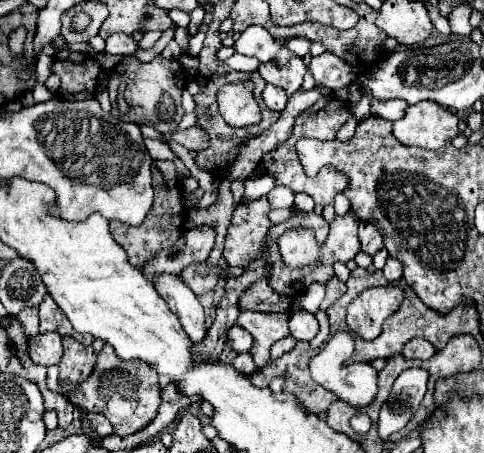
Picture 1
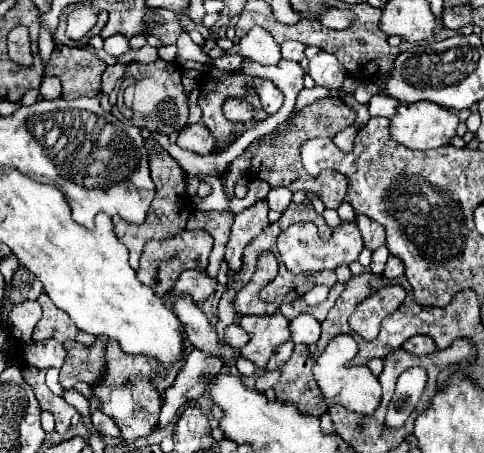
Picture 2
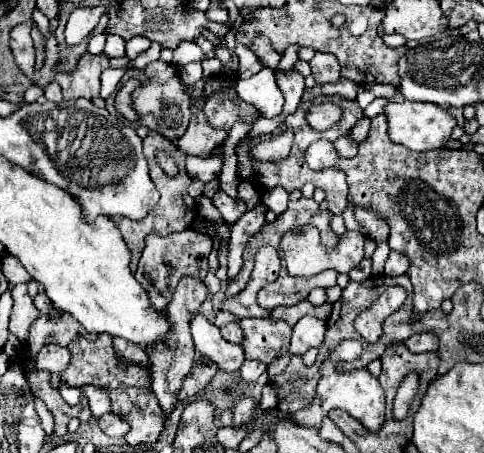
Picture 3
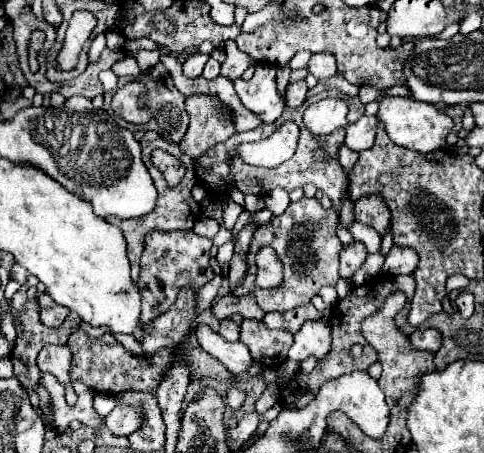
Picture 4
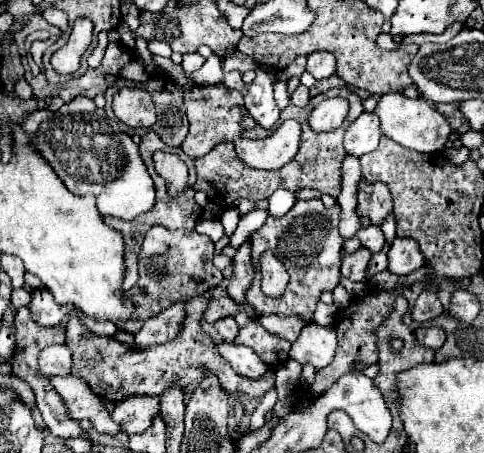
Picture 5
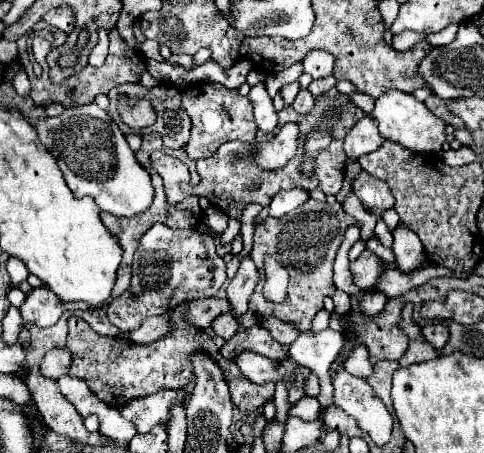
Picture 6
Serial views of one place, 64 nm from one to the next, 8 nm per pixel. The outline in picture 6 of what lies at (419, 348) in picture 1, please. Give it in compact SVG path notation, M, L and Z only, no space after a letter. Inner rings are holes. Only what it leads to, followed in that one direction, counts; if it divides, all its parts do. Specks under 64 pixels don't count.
M426 324L422 328L422 336L428 344L432 344L436 350L440 350L448 340L448 326L446 324Z

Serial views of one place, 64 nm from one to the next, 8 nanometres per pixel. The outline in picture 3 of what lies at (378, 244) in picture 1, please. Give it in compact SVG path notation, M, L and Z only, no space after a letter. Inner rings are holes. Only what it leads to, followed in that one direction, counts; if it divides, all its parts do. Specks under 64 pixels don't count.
M354 208L356 220L362 228L362 232L374 240L376 244L386 242L388 240L388 224L384 220L380 220L380 216L376 216L374 212L364 212L364 208Z

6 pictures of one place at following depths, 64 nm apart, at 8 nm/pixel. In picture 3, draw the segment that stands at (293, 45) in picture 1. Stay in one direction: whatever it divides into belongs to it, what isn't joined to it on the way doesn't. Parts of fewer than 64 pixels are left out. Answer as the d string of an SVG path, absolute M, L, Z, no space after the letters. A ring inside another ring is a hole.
M288 46L282 60L280 60L280 64L276 66L276 70L292 70L292 66L298 60L298 50L300 50L300 46Z

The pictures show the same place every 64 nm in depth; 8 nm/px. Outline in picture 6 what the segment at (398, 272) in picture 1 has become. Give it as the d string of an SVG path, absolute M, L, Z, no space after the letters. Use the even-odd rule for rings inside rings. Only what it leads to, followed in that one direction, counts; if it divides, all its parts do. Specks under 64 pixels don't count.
M398 226L392 236L394 236L392 252L396 258L394 262L396 268L400 272L416 270L424 260L424 248L420 244L420 238L412 230L404 230L402 226Z

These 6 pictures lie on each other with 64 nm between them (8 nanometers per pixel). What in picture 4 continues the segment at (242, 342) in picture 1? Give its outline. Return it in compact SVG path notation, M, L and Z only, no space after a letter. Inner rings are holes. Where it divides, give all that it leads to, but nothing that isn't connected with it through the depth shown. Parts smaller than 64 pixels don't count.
M228 318L220 322L218 332L220 332L220 336L224 336L228 342L236 342L236 340L240 338L240 326L238 326L236 322L228 320Z

